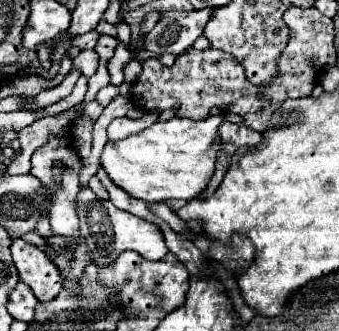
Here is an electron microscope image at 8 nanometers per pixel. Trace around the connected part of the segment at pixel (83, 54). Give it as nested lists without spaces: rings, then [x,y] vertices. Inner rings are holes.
[[[80,51],[74,59],[74,67],[78,67],[86,77],[92,77],[98,67],[98,53],[96,51]]]

